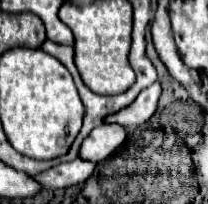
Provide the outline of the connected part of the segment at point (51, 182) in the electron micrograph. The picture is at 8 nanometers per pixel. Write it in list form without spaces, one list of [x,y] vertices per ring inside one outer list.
[[[77,158],[73,162],[53,166],[45,172],[33,176],[33,180],[37,184],[41,184],[43,188],[67,188],[73,184],[85,182],[87,174],[91,174],[91,170],[95,170],[93,162],[83,162],[81,158]]]

